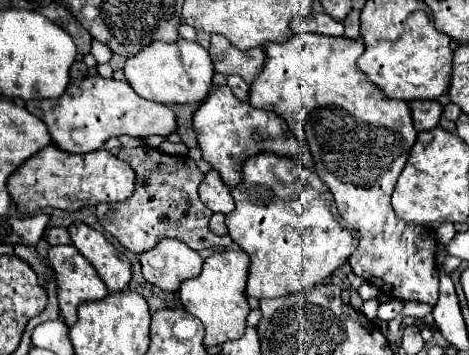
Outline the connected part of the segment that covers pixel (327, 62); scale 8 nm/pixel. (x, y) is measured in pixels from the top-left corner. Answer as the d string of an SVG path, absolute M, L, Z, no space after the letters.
M296 34L288 42L272 42L264 46L266 64L262 74L250 86L250 104L254 108L272 110L282 114L285 120L300 124L304 138L308 140L314 168L320 180L334 194L336 208L346 224L360 232L356 252L350 256L350 266L356 276L366 278L378 290L400 300L418 300L430 306L438 300L438 272L436 272L436 238L434 232L424 226L402 222L390 204L394 182L398 180L410 148L416 140L410 106L406 100L388 98L366 74L358 68L356 60L364 52L362 40L330 38L320 34Z

